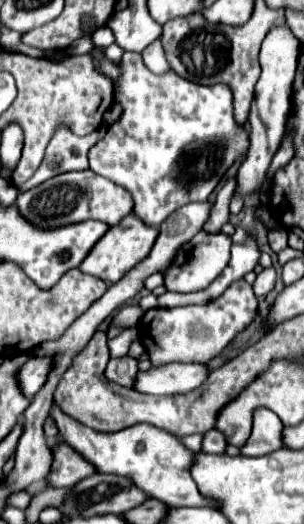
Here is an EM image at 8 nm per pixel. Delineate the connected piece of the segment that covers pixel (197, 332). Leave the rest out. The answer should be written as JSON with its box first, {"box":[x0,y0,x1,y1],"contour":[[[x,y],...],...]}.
{"box":[138,280,258,366],"contour":[[[246,280],[234,282],[222,296],[202,306],[152,308],[138,322],[138,338],[144,344],[152,366],[168,362],[208,362],[218,356],[258,316],[258,300]]]}

